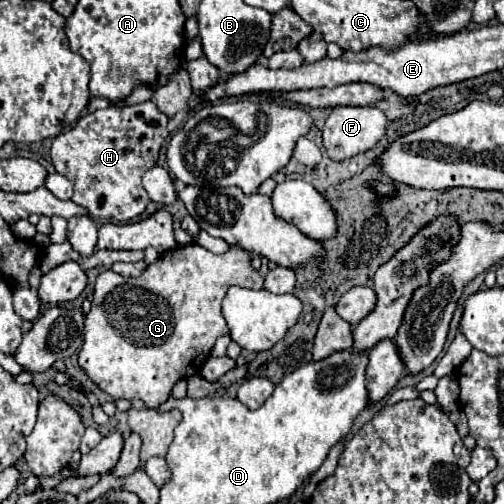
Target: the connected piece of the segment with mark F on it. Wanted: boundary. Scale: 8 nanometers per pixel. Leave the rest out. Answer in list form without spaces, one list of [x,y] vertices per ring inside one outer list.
[[[334,107],[324,123],[324,149],[332,161],[344,161],[372,149],[386,133],[386,117],[378,107]]]

